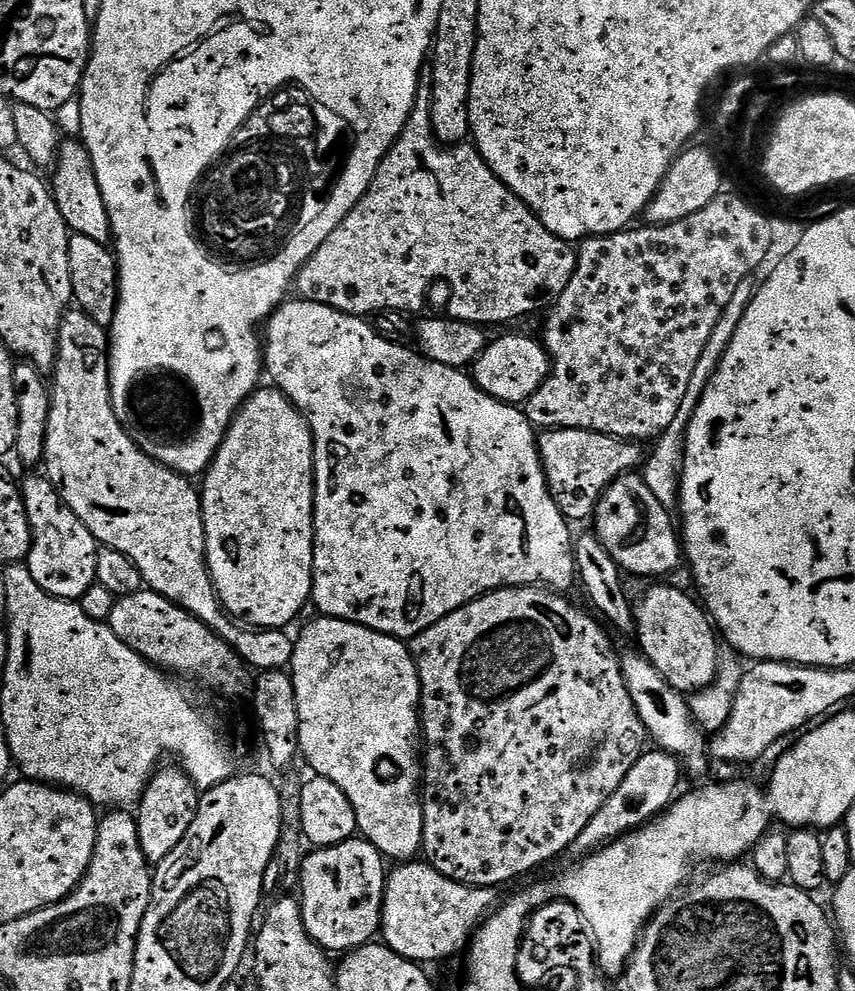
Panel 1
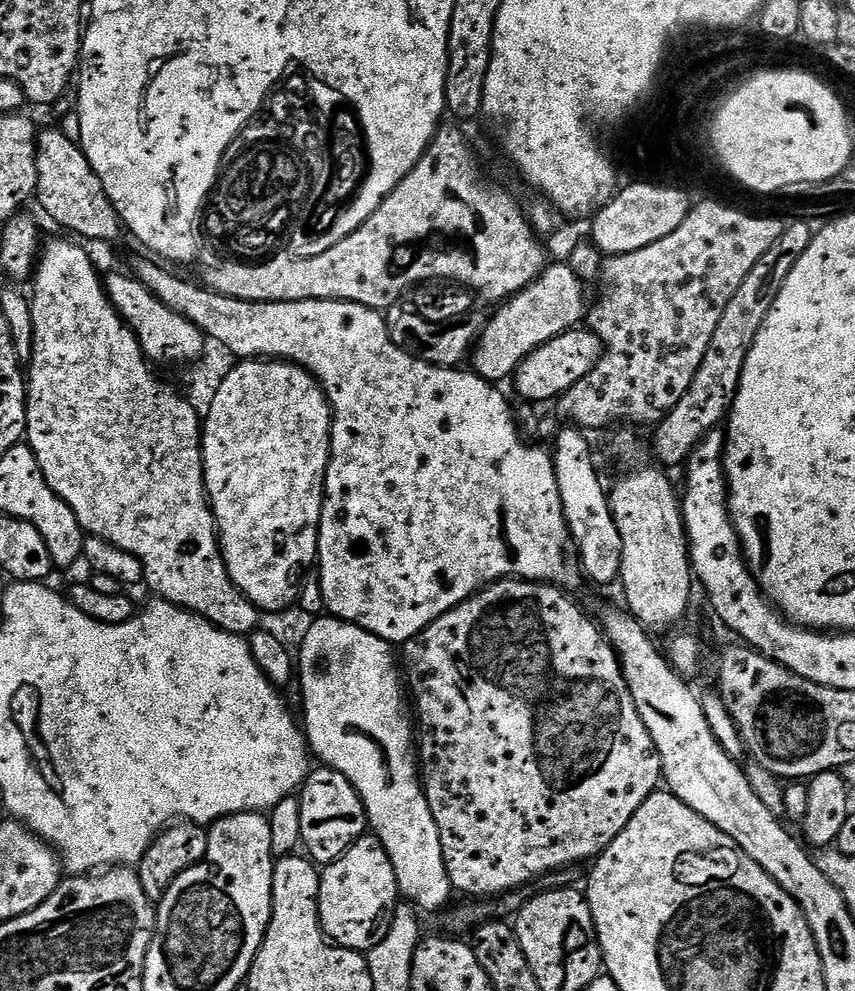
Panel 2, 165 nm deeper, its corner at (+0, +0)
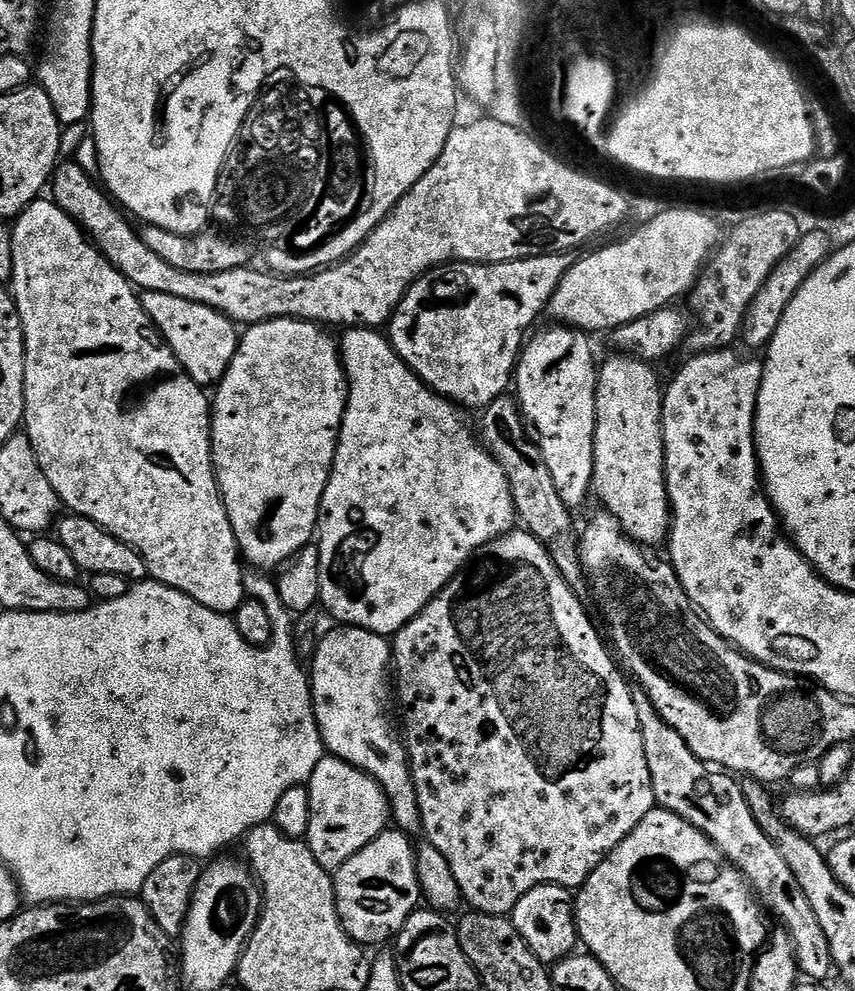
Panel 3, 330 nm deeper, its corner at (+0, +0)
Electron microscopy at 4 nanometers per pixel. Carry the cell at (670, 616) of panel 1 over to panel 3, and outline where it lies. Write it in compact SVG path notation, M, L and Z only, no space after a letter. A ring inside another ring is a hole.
M612 354L608 361L599 365L596 374L596 429L594 430L594 474L592 475L592 486L594 496L601 500L603 507L614 518L618 518L620 528L631 540L635 540L641 546L648 544L663 545L667 541L668 533L672 527L672 505L668 503L668 480L664 477L664 393L662 380L655 372L653 365L647 360L640 359L635 354Z

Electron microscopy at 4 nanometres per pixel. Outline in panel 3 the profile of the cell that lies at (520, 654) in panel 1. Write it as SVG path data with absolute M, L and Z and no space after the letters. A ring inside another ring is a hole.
M513 530L499 536L497 540L492 540L486 546L482 546L480 551L473 554L471 560L461 568L459 574L402 631L396 633L391 641L394 661L394 688L395 691L396 688L400 691L400 704L404 707L402 736L406 741L408 762L412 765L412 781L416 787L422 836L424 836L423 839L427 843L432 844L438 850L438 854L442 854L442 858L446 858L446 862L450 862L450 870L460 887L463 903L465 905L469 904L467 907L477 912L485 912L491 916L508 916L524 894L543 884L557 884L569 890L579 889L581 884L587 882L591 872L633 832L638 826L638 822L642 822L642 818L646 818L646 814L650 814L653 808L657 807L656 799L654 798L654 786L650 782L650 766L646 766L646 750L642 750L642 730L638 726L638 710L634 710L633 689L631 687L628 688L627 682L624 681L625 673L618 667L605 637L601 633L601 637L596 633L596 628L592 625L592 620L588 617L587 610L580 604L583 604L581 597L577 596L572 591L572 587L564 581L558 566L554 566L546 546L542 546L542 542L538 542L538 538L534 538L529 532Z

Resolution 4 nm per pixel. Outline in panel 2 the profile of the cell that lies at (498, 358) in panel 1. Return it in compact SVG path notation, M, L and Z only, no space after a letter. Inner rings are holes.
M573 330L564 332L558 338L554 338L550 342L546 342L546 346L538 346L538 350L534 350L529 356L518 366L514 377L514 385L516 384L516 392L524 399L524 402L532 402L528 400L552 400L564 395L571 390L578 382L582 382L582 378L586 378L586 374L590 374L590 370L594 370L594 366L598 366L600 355L604 353L604 346L590 330Z

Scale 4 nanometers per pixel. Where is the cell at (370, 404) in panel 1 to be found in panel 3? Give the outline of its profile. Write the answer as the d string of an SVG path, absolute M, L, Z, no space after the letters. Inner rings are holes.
M350 328L347 329L339 337L338 343L340 345L340 358L344 362L344 372L348 376L348 405L344 411L342 418L342 426L340 427L340 442L336 445L336 457L332 463L332 472L328 476L328 485L324 491L324 497L320 503L320 523L318 525L318 547L320 551L320 597L319 603L322 605L323 611L328 612L344 626L351 626L354 628L365 628L374 634L383 636L385 638L395 637L396 633L402 631L405 626L415 617L420 614L422 609L433 600L437 594L441 592L449 582L459 574L461 568L471 560L473 554L480 551L482 546L486 546L492 540L497 540L499 536L506 532L513 531L514 525L517 523L516 519L516 503L512 500L512 491L510 490L510 482L506 478L506 474L502 470L502 466L498 466L498 462L492 457L488 451L484 449L483 444L480 443L477 433L468 429L468 424L464 421L465 413L453 401L448 400L444 396L439 396L435 390L429 388L419 376L413 372L411 366L401 358L396 349L392 347L392 341L383 331L375 328Z

